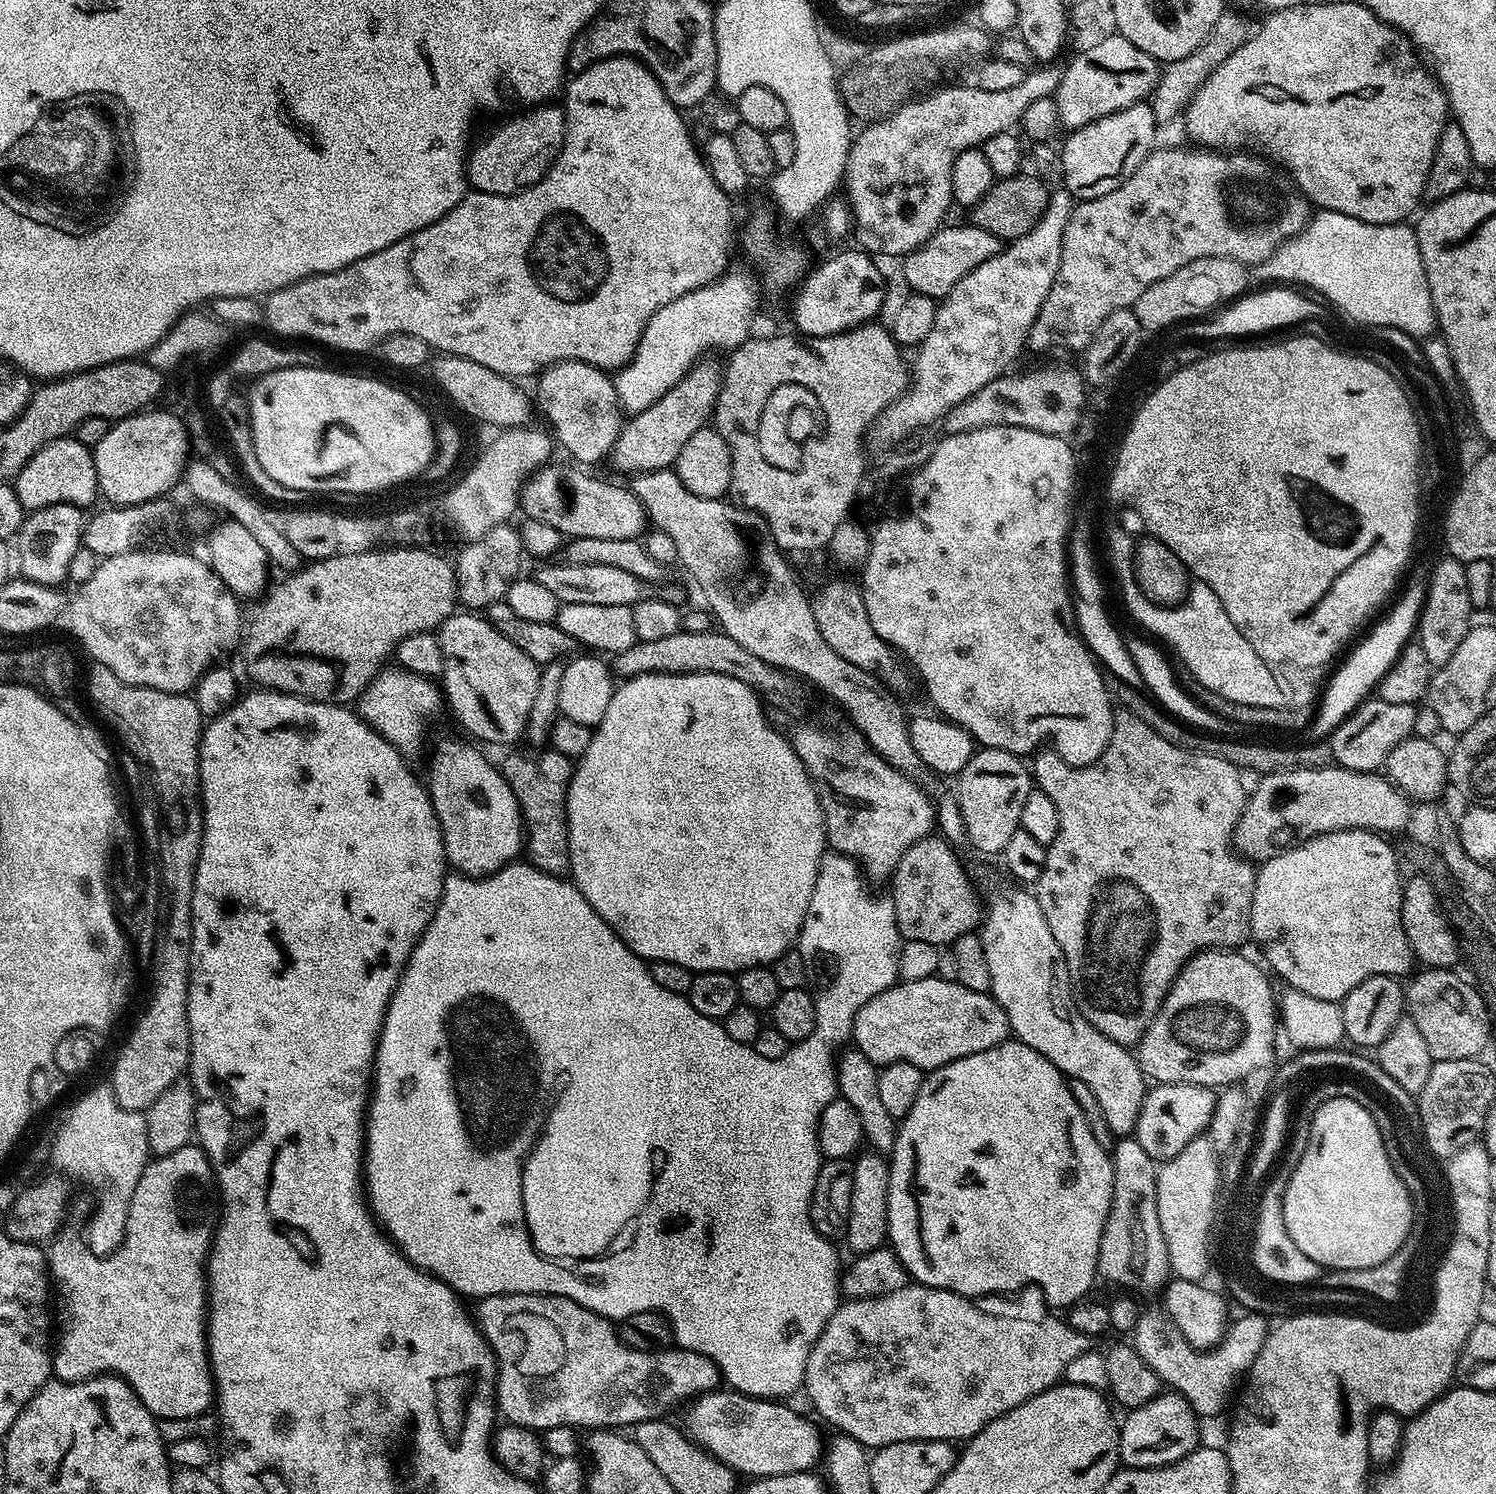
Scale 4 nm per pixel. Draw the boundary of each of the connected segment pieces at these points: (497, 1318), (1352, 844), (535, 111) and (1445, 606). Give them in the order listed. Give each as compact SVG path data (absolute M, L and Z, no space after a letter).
M506 1294L505 1296L485 1296L474 1308L474 1319L484 1336L485 1342L492 1347L492 1353L496 1355L496 1406L499 1415L509 1424L517 1424L523 1428L543 1430L568 1424L577 1430L620 1430L623 1424L633 1426L646 1422L648 1419L661 1419L667 1417L671 1408L676 1408L680 1403L691 1402L697 1396L711 1392L721 1383L722 1377L716 1363L697 1352L688 1352L679 1346L666 1348L662 1352L643 1352L626 1346L620 1340L617 1325L604 1316L594 1314L586 1310L578 1302L574 1302L568 1296L539 1296L538 1294Z
M1361 828L1342 830L1341 832L1327 832L1324 836L1315 836L1313 840L1306 840L1297 844L1295 848L1287 848L1276 856L1270 857L1259 865L1254 886L1254 902L1250 910L1250 926L1252 927L1251 939L1256 940L1258 947L1264 951L1268 959L1267 967L1284 980L1288 988L1302 990L1302 994L1310 994L1310 998L1335 1000L1343 1002L1348 997L1350 990L1371 976L1403 977L1403 972L1413 971L1414 957L1412 947L1406 938L1406 930L1402 930L1402 877L1399 870L1398 852L1387 844L1385 837L1378 832L1366 832Z
M537 105L517 113L518 116L494 127L484 140L471 147L466 175L475 191L509 196L541 180L564 145L564 111L554 105Z
M1443 559L1433 566L1432 576L1427 577L1427 592L1418 625L1418 642L1426 653L1426 658L1430 658L1434 666L1450 662L1450 657L1454 655L1454 650L1458 650L1462 638L1466 638L1474 615L1470 593L1466 591L1465 564L1460 560Z

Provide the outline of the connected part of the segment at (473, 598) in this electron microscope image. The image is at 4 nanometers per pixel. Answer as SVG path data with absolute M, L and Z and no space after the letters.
M505 522L486 533L482 540L471 541L464 547L460 557L454 560L456 595L465 609L487 610L494 602L507 597L510 586L521 575L520 556L525 555L524 543L519 531Z

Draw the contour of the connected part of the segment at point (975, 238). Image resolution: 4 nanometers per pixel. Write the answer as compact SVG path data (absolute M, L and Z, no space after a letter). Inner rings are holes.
M971 222L964 224L956 224L953 228L942 226L924 245L914 249L903 257L904 264L904 280L909 284L911 291L918 296L930 296L933 298L943 298L951 290L958 281L966 275L970 274L975 267L978 267L987 259L994 258L1002 249L1002 242L994 234L990 234L990 230L982 230L978 226L974 226Z

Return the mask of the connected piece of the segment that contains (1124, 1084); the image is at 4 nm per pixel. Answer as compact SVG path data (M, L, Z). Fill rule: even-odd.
M1004 880L982 888L986 915L978 935L982 938L982 950L986 950L986 966L990 966L990 994L1006 1010L1011 1035L1054 1062L1065 1077L1086 1082L1102 1105L1113 1137L1131 1137L1146 1095L1146 1077L1140 1061L1128 1053L1131 1051L1125 1045L1106 1038L1106 1034L1086 1022L1072 996L1062 946L1058 946L1050 926L1046 926L1042 906L1038 906L1027 887Z

